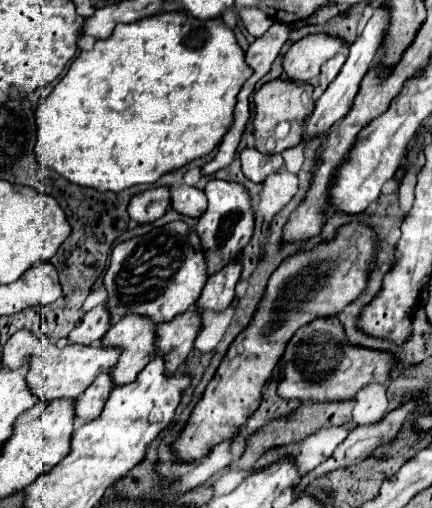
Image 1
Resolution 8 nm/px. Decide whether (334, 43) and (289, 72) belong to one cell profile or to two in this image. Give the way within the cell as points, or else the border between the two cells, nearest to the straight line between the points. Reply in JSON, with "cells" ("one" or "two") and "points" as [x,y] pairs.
{"cells":"one","points":[[312,49]]}

